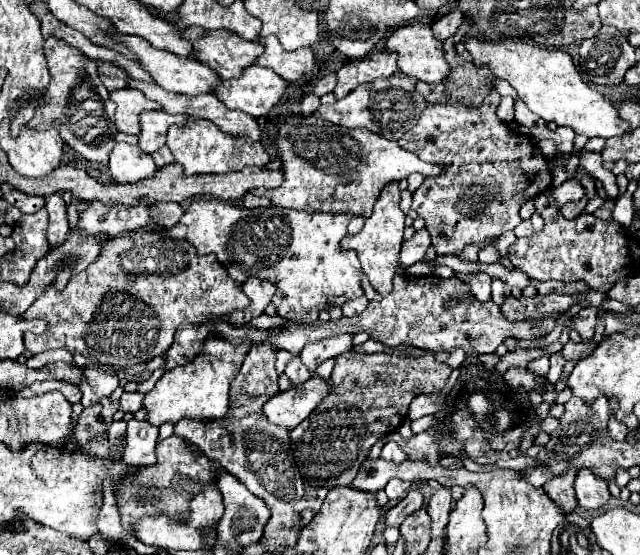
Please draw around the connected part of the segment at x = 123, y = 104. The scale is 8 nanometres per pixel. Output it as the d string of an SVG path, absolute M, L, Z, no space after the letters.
M124 88L110 92L110 100L116 102L116 126L126 134L140 134L140 112L160 110L160 104L148 100L140 90Z

